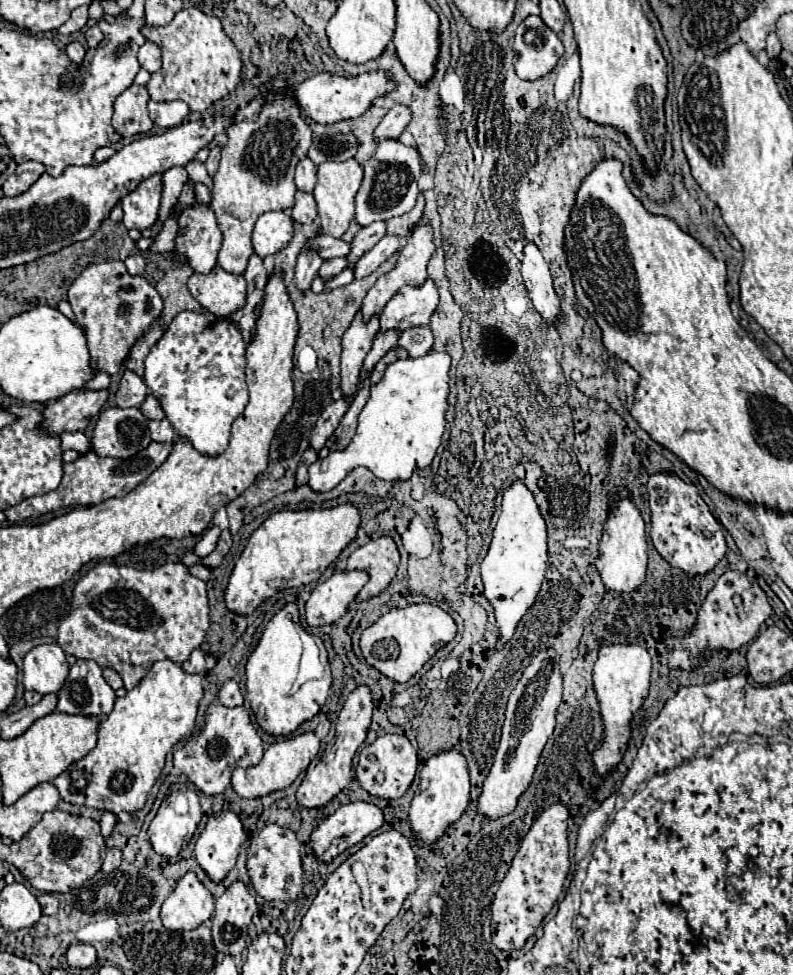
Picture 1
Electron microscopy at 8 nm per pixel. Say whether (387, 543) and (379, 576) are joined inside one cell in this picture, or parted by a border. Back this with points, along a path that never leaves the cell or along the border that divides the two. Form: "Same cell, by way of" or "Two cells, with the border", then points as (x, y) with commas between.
Same cell, by way of (379, 561)

